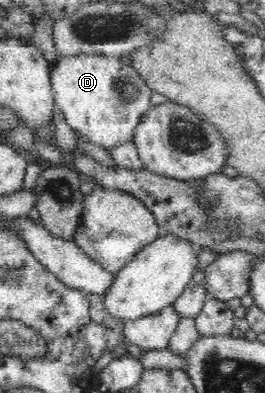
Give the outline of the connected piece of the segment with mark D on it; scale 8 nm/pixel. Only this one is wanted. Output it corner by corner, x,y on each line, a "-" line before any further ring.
97,54
60,56
53,65
50,80
56,107
61,110
67,125
71,125
79,141
95,147
104,147
107,151
133,141
135,129
152,109
151,95
154,91
151,86
133,64
125,65
121,58

